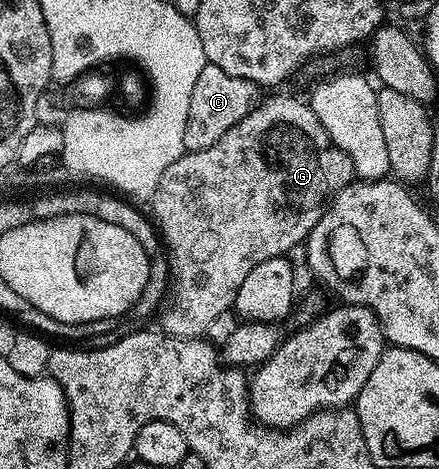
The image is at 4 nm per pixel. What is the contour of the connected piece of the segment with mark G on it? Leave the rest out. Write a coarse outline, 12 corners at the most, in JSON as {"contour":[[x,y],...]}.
{"contour":[[264,97],[150,199],[162,333],[203,338],[353,160]]}

